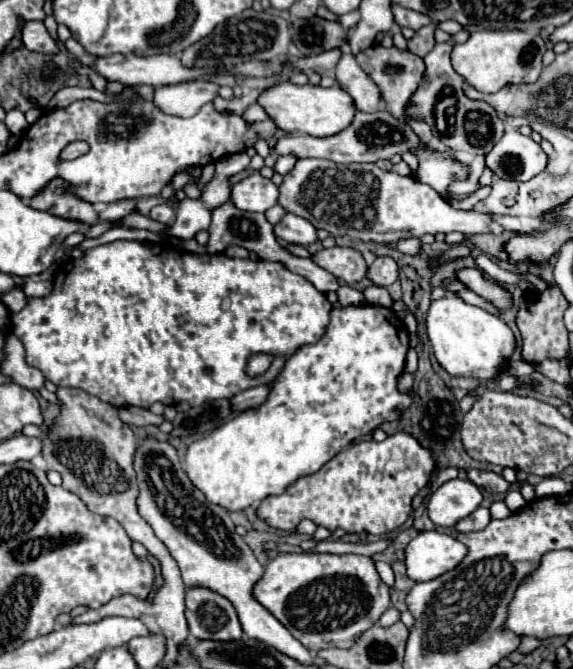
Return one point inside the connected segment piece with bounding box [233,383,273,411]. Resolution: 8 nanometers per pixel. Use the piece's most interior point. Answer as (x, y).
(252, 397)

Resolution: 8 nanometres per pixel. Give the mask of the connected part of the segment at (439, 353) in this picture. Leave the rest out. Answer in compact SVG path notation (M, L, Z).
M447 295L433 301L427 313L427 335L435 353L435 359L449 375L473 377L493 381L499 377L505 361L515 353L513 331L495 315L467 305L457 295Z

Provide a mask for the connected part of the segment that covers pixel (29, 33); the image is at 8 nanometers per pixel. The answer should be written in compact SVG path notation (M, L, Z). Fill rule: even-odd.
M25 21L21 27L21 39L23 39L23 45L31 51L47 53L47 55L59 53L57 45L51 39L51 35L47 33L43 21Z

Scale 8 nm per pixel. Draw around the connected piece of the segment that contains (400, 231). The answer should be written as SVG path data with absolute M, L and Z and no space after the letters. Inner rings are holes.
M297 159L293 171L289 171L283 177L283 183L279 187L279 205L285 207L291 213L297 213L299 217L305 217L313 221L317 229L327 229L333 237L349 237L359 241L375 241L375 243L395 243L409 237L421 237L425 233L437 235L437 233L451 233L459 231L463 235L479 235L489 233L489 227L493 223L493 217L489 213L479 211L461 211L455 209L449 201L445 201L435 189L429 189L429 185L417 181L415 177L401 177L393 171L383 171L375 163L333 163L329 159Z

